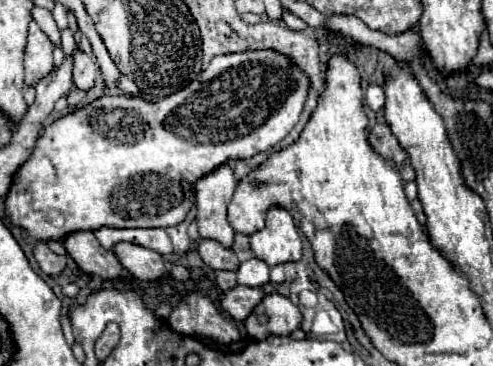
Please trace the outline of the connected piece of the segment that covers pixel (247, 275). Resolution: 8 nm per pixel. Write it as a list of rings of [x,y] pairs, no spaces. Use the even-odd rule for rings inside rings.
[[[252,257],[248,261],[244,261],[240,267],[238,267],[238,283],[240,285],[248,285],[248,287],[264,287],[268,281],[270,281],[270,267]]]

